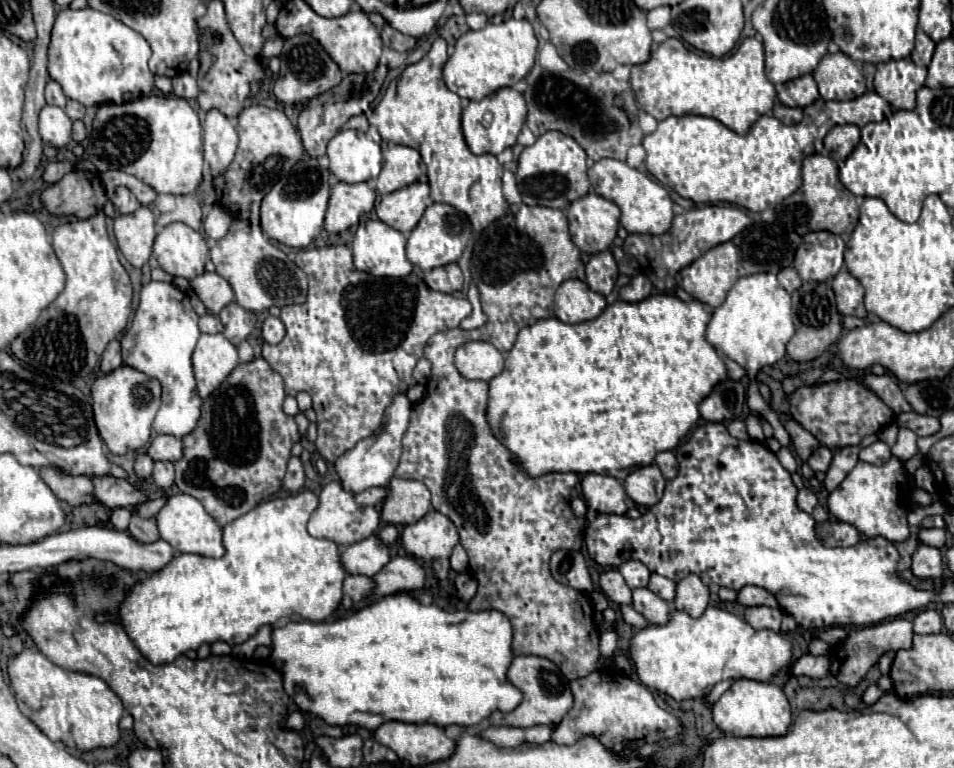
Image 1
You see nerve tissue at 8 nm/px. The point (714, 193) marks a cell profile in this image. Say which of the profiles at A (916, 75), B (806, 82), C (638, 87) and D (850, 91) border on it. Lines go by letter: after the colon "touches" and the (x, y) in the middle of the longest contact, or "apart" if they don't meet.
A: touches (884, 98)
B: touches (811, 103)
C: touches (718, 121)
D: touches (841, 100)

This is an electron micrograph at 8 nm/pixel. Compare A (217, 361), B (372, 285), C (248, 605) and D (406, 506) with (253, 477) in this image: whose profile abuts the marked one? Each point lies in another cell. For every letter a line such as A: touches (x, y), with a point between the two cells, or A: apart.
A: touches (222, 382)
B: touches (274, 371)
C: touches (250, 510)
D: apart

